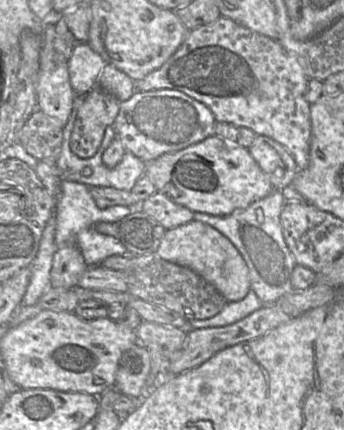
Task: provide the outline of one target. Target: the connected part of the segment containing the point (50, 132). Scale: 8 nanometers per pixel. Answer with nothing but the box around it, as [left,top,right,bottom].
[18,109,63,165]

